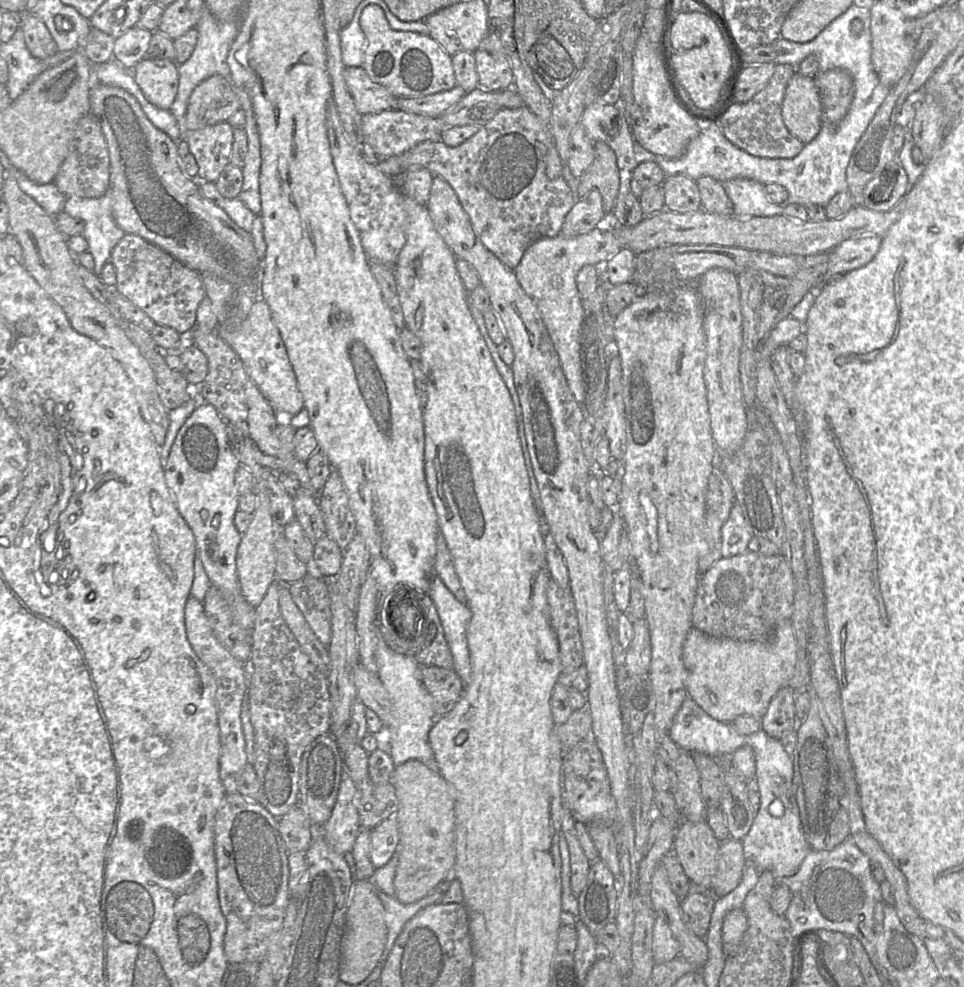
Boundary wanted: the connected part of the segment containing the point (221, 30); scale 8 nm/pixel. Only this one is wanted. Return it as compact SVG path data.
M205 3L205 11L198 24L198 43L191 58L184 64L179 65L179 88L170 112L180 121L183 128L183 119L186 114L189 98L194 89L205 79L213 75L221 75L229 78L230 69L227 63L228 53L237 37L239 23L223 22L215 18L208 10Z

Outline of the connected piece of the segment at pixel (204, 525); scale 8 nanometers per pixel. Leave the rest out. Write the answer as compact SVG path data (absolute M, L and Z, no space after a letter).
M200 401L176 436L164 467L164 474L176 507L194 534L196 551L201 557L211 585L224 593L229 601L236 623L253 636L255 608L242 595L237 573L237 551L242 534L238 532L234 524L234 516L239 510L239 494L235 488L235 472L240 465L238 454L228 441L227 422L212 405Z

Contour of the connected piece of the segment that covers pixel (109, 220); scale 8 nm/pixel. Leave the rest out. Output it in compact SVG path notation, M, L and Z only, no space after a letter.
M111 188L100 198L67 197L64 211L73 218L81 219L85 223L82 236L88 243L88 252L95 262L94 273L100 277L104 265L110 261L111 253L117 243L126 234L121 230L113 216L113 195Z

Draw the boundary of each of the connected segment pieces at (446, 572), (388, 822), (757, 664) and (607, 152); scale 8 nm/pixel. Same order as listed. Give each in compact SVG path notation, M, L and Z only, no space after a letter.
M441 532L437 534L433 570L434 574L440 577L455 598L462 604L467 604L466 594L461 586L452 556Z
M389 817L371 830L370 834L370 860L375 869L385 866L399 844L399 830L397 820Z
M791 620L781 621L772 635L763 641L738 641L716 638L692 629L683 644L682 661L685 668L687 695L713 719L729 723L741 715L760 719L777 691L789 684L797 661L797 643Z
M604 142L594 143L594 161L588 171L580 178L578 197L585 198L591 191L597 190L602 196L603 210L607 216L612 215L620 188L620 169L617 166L615 152Z

